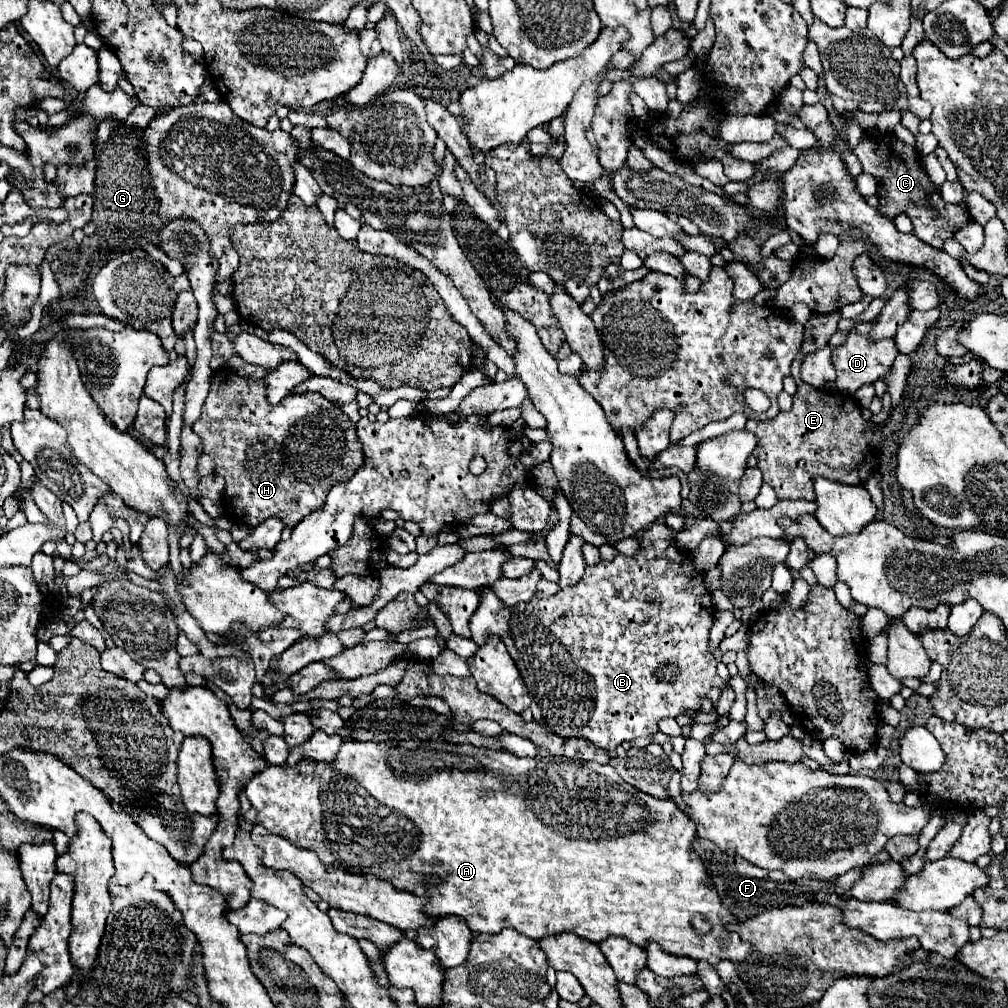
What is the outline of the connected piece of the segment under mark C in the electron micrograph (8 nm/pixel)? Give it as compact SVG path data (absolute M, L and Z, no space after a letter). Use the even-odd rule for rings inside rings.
M862 134L854 154L862 164L862 170L878 180L876 196L880 200L880 214L892 220L904 212L914 224L914 234L932 248L942 248L944 240L952 238L958 228L972 222L966 202L946 204L940 194L940 186L932 184L922 168L916 148L904 144L894 134Z

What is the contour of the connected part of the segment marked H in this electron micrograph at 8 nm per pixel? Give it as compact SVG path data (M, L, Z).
M222 366L220 370L214 372L214 376L212 376L212 386L210 386L210 394L208 394L208 398L206 398L206 402L204 402L204 406L202 406L202 414L200 414L200 418L194 422L192 430L194 430L194 434L200 436L202 446L204 446L204 454L208 454L208 456L214 460L214 464L216 464L216 474L222 476L224 482L226 482L226 484L224 484L224 498L222 498L224 506L236 516L236 520L240 520L242 524L252 526L252 528L258 526L258 524L262 524L262 522L264 522L266 518L270 518L270 516L278 516L278 518L284 522L286 528L294 528L304 516L312 514L314 510L320 510L320 508L324 506L326 494L328 494L338 482L350 480L350 476L354 476L354 474L364 466L364 452L362 452L362 444L360 444L360 440L358 440L358 436L356 436L356 426L354 426L354 424L350 422L350 418L348 418L338 406L334 406L330 400L326 400L324 396L318 396L318 394L310 394L310 392L308 392L308 394L300 394L300 396L288 394L288 396L284 396L276 406L270 406L270 404L266 404L264 382L262 382L262 380L238 376L238 374L236 374L232 368L228 368L228 366Z

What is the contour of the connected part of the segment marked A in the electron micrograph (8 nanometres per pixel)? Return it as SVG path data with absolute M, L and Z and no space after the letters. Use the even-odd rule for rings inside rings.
M354 740L354 742L344 742L336 758L328 764L316 762L312 758L306 758L296 766L268 764L266 770L260 772L260 776L254 776L250 780L250 784L244 788L244 794L250 800L250 810L242 814L244 820L264 826L270 834L282 836L298 848L316 852L326 868L340 868L358 876L366 876L370 872L382 880L388 880L396 890L406 890L412 892L414 896L428 896L428 904L422 908L426 916L460 914L474 934L496 934L502 928L514 928L516 932L532 940L540 940L546 934L574 932L576 936L596 944L606 940L606 936L614 934L614 936L624 936L636 946L656 942L668 954L688 956L692 960L706 960L712 966L716 966L720 960L726 958L732 962L740 962L746 958L746 954L754 950L750 944L740 942L738 934L726 930L726 924L734 922L736 918L722 908L722 900L718 892L714 892L714 886L710 884L710 876L706 874L704 864L690 850L696 836L696 824L686 814L682 814L672 800L658 800L646 796L644 792L638 792L634 786L626 784L624 780L618 780L618 776L608 764L554 758L550 754L518 758L510 752L476 748L472 744L456 746L438 740L390 740L390 742ZM432 878L436 880L433 886L430 884ZM696 914L702 914L712 922L712 928L706 936L700 936L692 926L692 918Z

